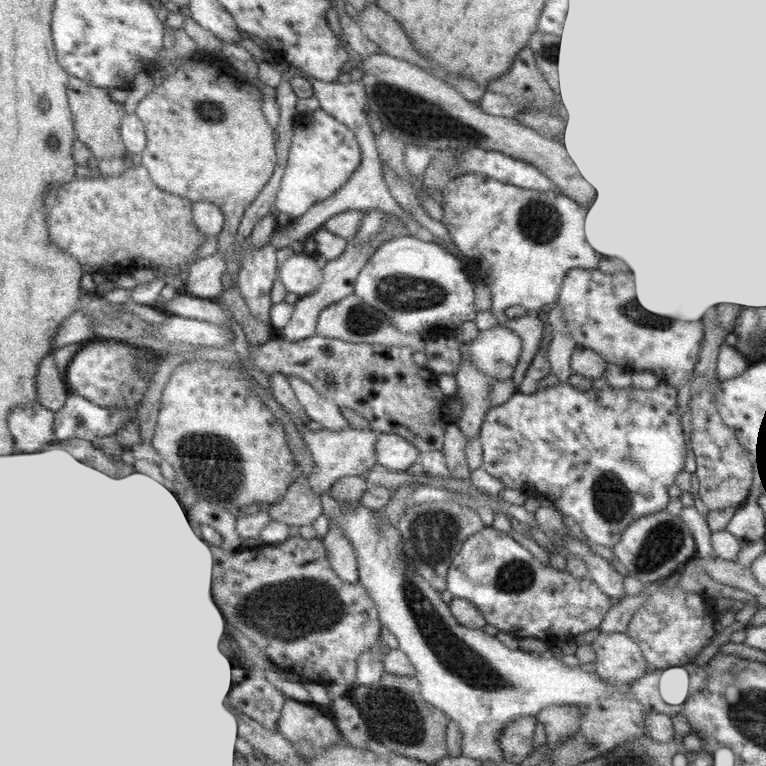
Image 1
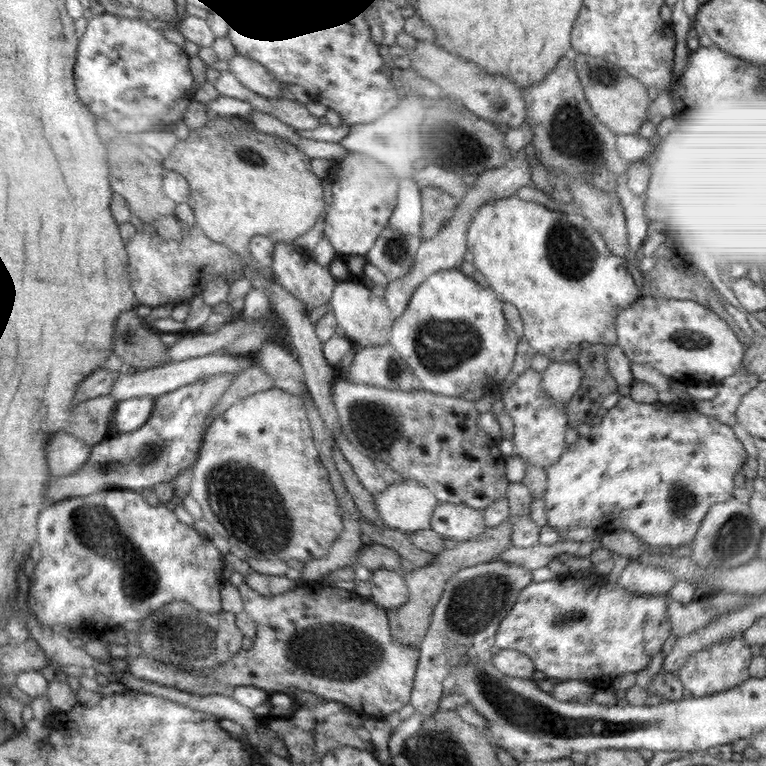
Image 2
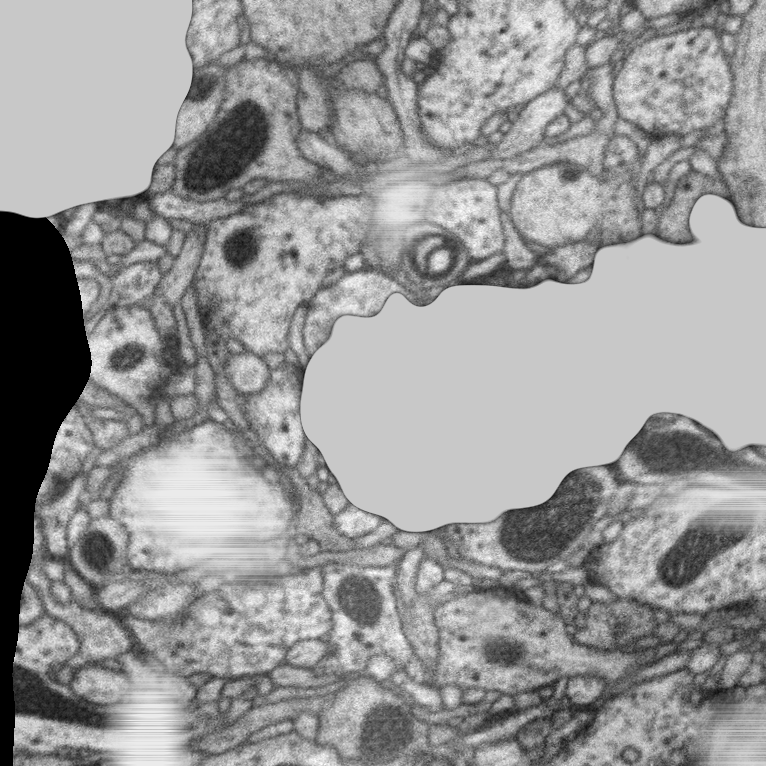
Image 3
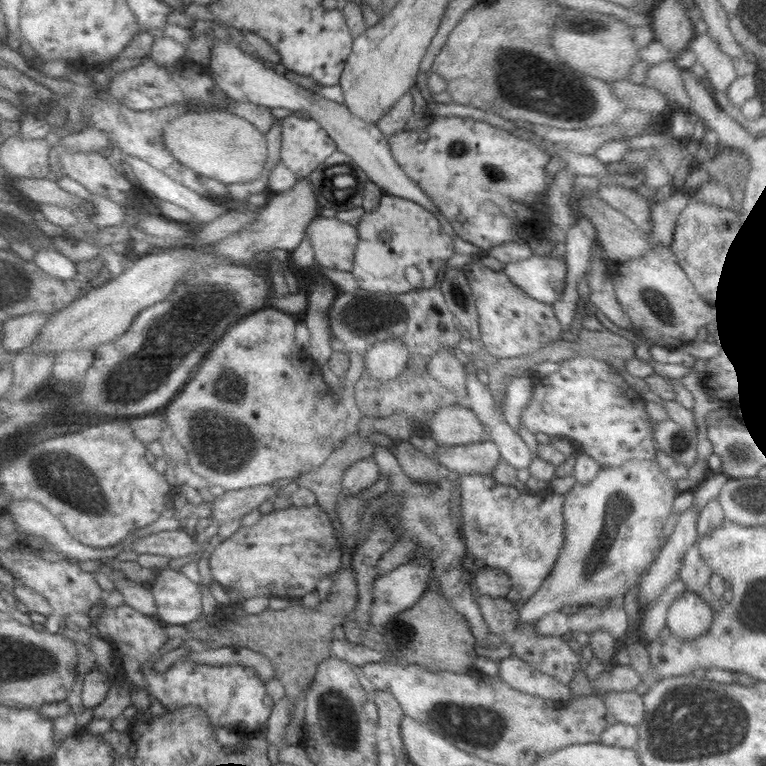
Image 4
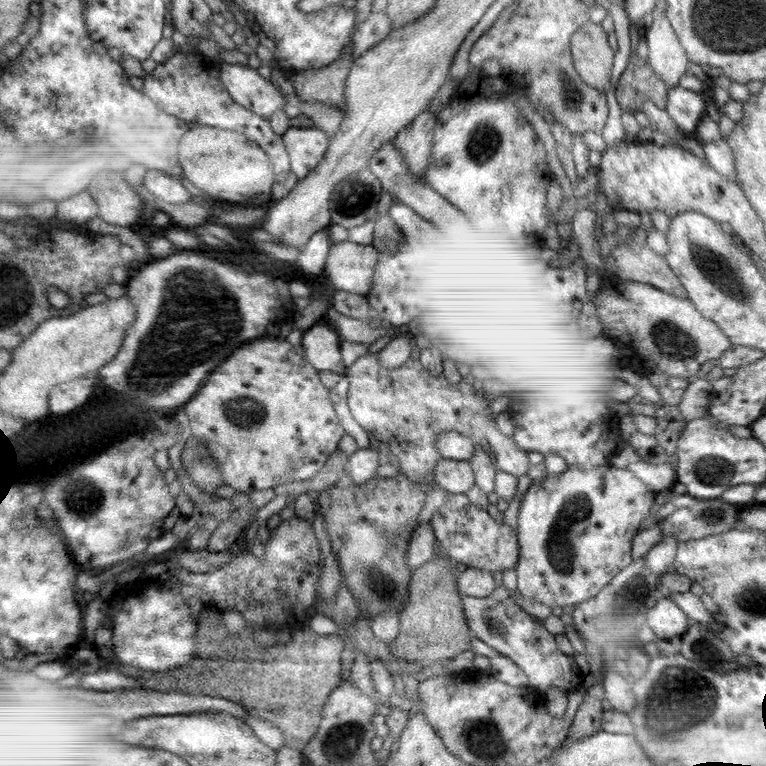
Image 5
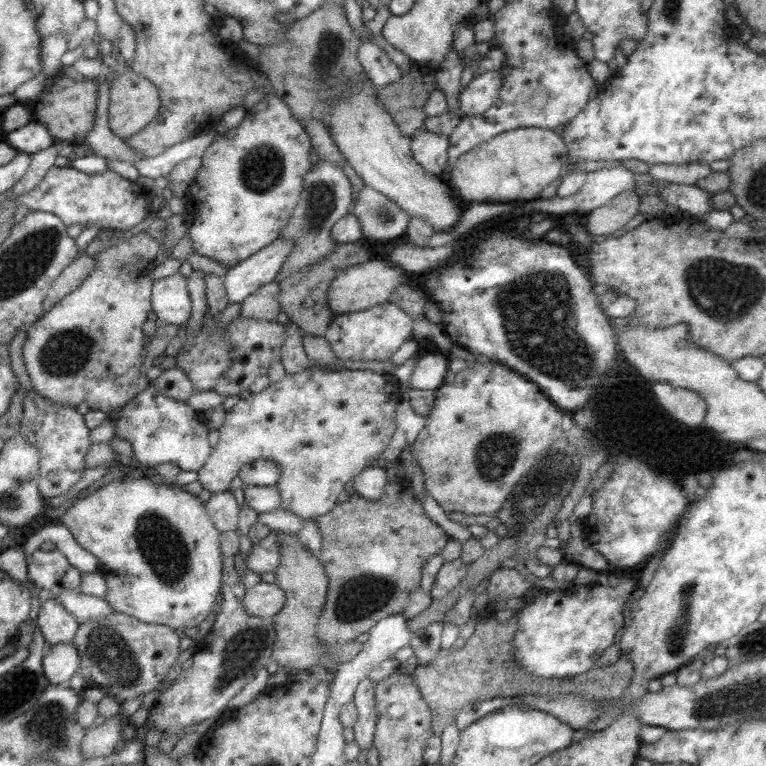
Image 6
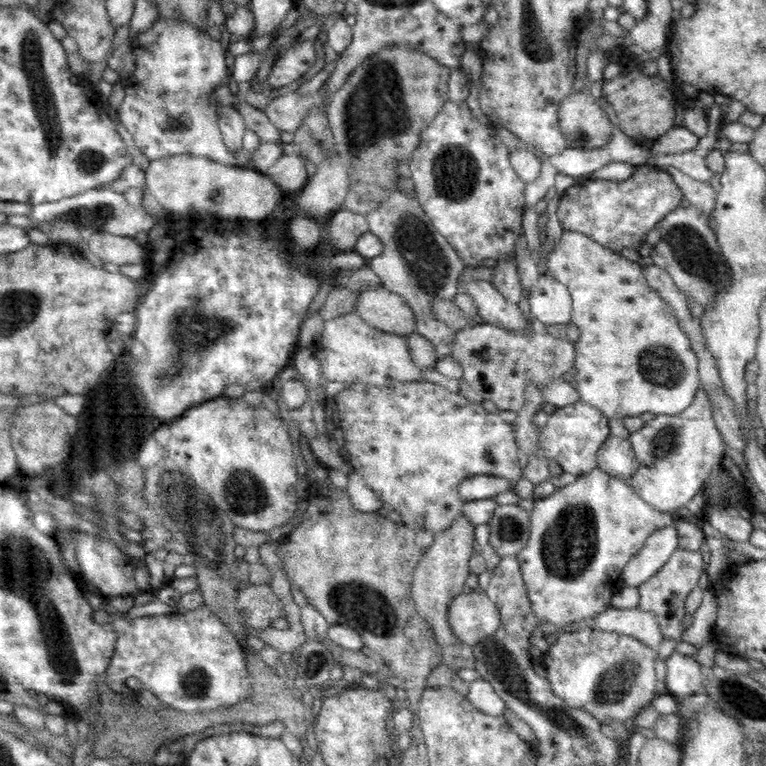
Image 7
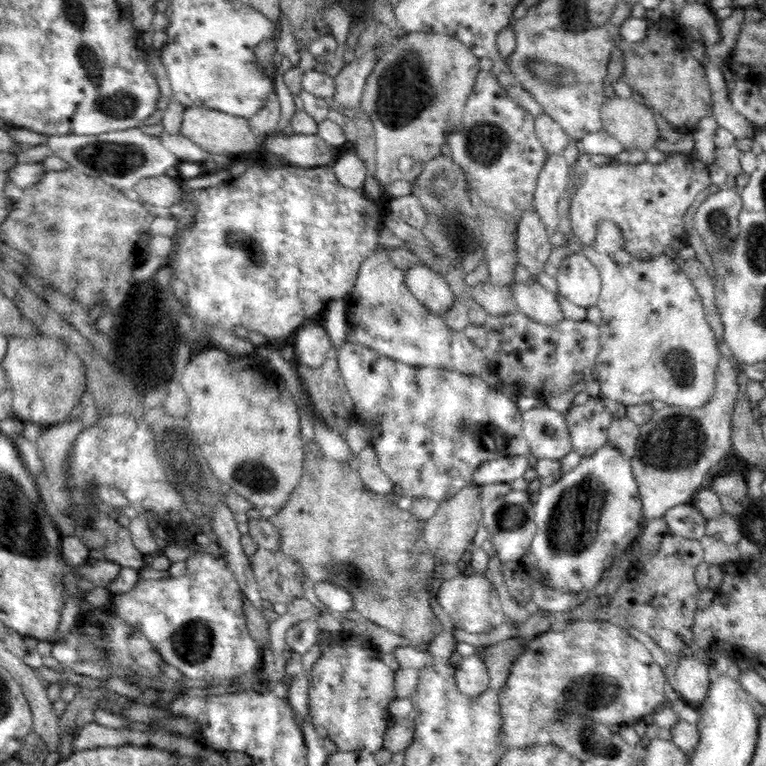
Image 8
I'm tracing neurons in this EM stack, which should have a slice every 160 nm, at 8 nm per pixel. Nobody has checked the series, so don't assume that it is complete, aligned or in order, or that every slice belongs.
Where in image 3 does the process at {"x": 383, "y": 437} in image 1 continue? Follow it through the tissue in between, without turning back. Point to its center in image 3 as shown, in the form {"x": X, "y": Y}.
{"x": 362, "y": 517}

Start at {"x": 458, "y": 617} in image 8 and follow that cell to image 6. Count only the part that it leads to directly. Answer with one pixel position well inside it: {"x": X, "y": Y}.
{"x": 264, "y": 601}

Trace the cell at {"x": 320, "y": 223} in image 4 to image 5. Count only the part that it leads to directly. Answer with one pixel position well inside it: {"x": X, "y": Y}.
{"x": 351, "y": 267}

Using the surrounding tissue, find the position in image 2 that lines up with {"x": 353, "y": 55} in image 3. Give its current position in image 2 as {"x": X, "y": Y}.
{"x": 472, "y": 46}

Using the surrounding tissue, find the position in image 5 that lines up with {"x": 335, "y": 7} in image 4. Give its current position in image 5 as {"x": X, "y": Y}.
{"x": 346, "y": 8}

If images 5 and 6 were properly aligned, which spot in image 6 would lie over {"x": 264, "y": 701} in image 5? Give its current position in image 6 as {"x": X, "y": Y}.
{"x": 470, "y": 698}

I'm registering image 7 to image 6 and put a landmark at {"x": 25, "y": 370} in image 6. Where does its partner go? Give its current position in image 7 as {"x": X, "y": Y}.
{"x": 700, "y": 373}

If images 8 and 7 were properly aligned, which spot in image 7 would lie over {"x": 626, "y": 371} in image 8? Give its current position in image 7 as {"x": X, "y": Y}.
{"x": 610, "y": 382}

